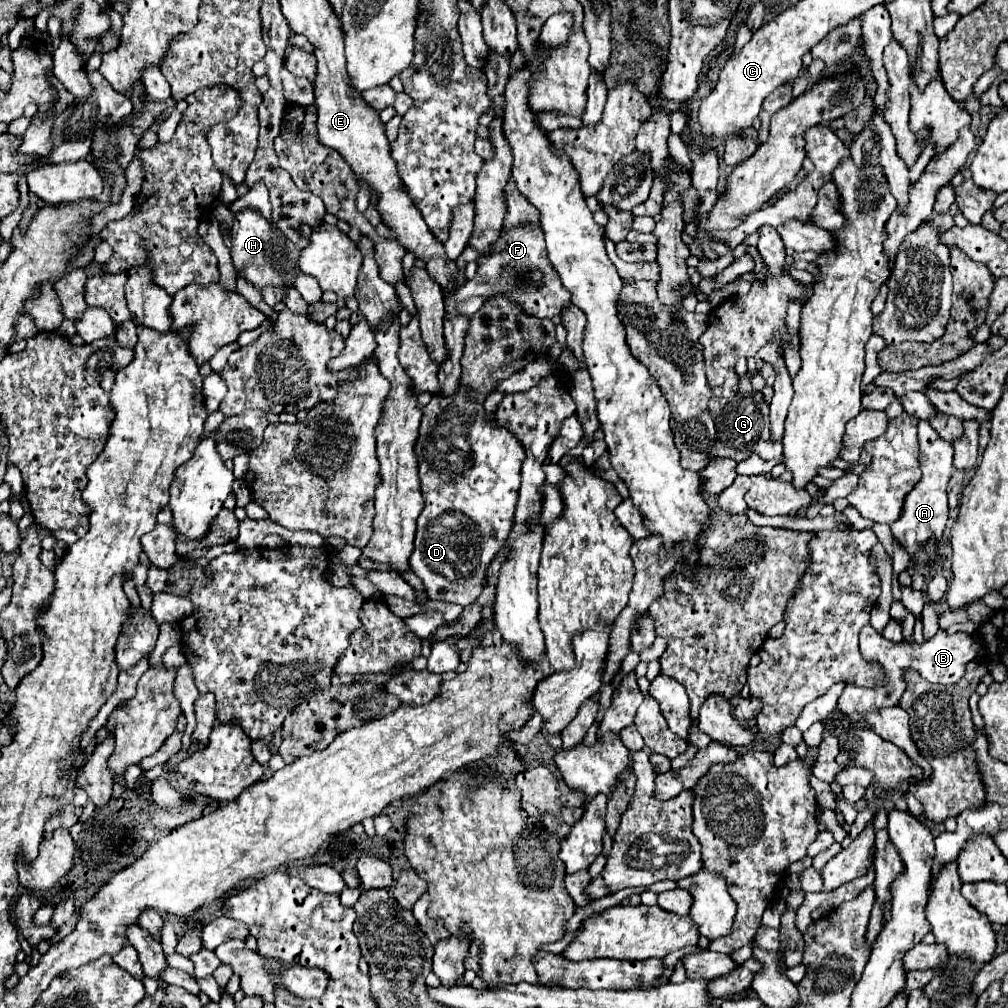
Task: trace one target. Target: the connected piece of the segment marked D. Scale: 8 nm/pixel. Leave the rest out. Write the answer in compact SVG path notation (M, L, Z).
M434 396L430 400L430 404L422 408L422 426L420 426L420 438L416 442L416 452L418 452L418 462L420 462L418 476L420 476L420 490L422 490L422 498L424 498L424 510L418 516L414 552L410 556L410 570L424 582L430 600L442 600L442 602L452 602L452 604L460 604L460 606L474 604L476 598L484 590L486 566L490 566L490 558L494 558L494 554L498 554L498 546L502 546L502 542L506 542L506 538L510 536L510 530L514 526L512 518L514 518L514 506L518 502L518 490L520 490L520 466L526 458L524 448L506 428L500 428L494 418L492 420L484 418L484 406L482 404L476 404L468 396L456 396L456 398L454 396L450 396L450 398Z

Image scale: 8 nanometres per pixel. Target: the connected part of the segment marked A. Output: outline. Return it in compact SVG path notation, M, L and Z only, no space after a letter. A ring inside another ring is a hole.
M928 422L918 424L918 438L920 438L920 452L922 452L922 478L914 486L914 490L910 490L910 494L906 494L906 502L902 506L902 518L898 518L898 522L894 522L890 526L898 544L910 554L910 564L906 566L906 572L912 578L912 588L914 590L924 588L924 576L914 570L916 568L916 554L926 548L928 540L938 542L942 532L944 532L944 526L946 526L946 520L948 520L946 484L948 484L950 476L954 474L954 464L952 464L954 448L952 448L952 444L942 440L938 436L938 432Z

